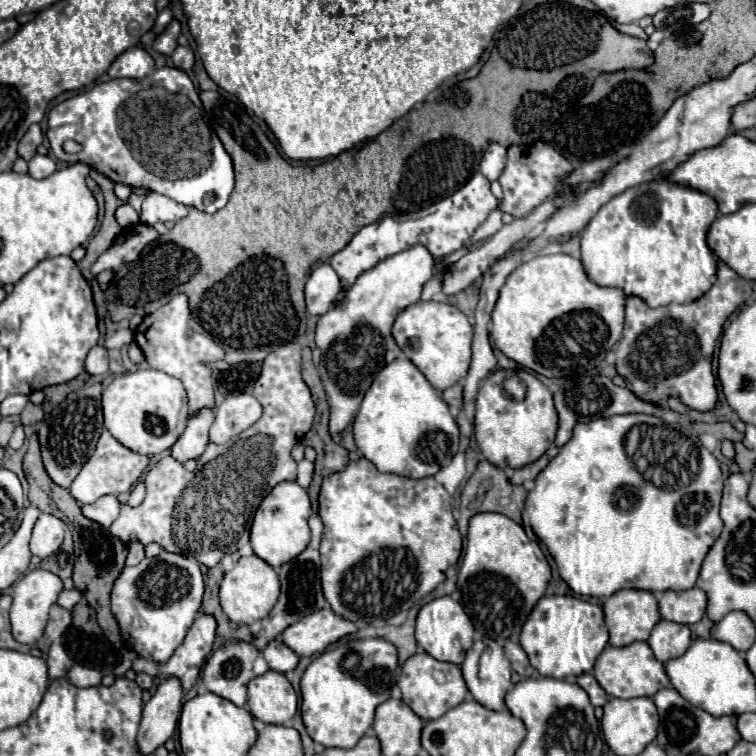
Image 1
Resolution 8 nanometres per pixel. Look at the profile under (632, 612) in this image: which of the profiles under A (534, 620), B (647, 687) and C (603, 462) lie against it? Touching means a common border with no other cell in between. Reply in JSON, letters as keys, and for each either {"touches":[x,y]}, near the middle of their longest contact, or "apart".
{"A":{"touches":[605,624]},"B":{"touches":[627,644]},"C":{"touches":[630,588]}}

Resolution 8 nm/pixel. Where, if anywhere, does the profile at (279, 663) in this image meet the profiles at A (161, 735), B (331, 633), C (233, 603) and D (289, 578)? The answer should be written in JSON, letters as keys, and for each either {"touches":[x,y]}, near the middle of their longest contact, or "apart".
{"A":"apart","B":{"touches":[289,647]},"C":"apart","D":{"touches":[269,642]}}

